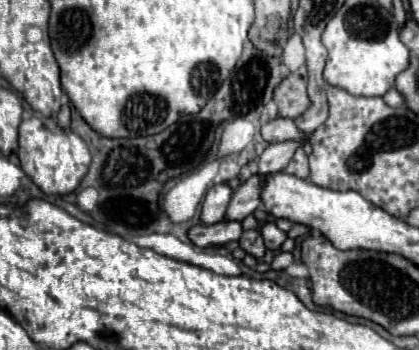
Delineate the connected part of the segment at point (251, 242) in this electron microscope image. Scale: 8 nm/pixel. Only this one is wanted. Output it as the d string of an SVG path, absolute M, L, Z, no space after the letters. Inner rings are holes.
M247 230L247 232L243 232L243 236L239 238L239 244L241 244L241 248L247 254L253 254L259 260L265 254L265 244L263 244L263 238L261 238L259 230Z

